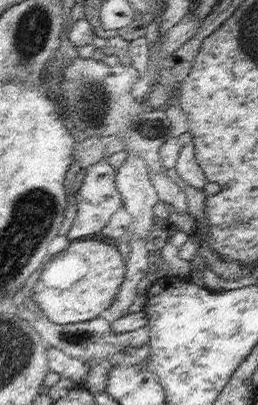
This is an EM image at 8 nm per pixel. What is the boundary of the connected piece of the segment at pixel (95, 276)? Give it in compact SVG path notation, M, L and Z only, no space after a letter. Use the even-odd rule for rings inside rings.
M97 239L73 241L65 251L53 255L33 286L31 304L39 306L49 321L73 324L96 319L111 307L125 275L125 259L117 246Z

